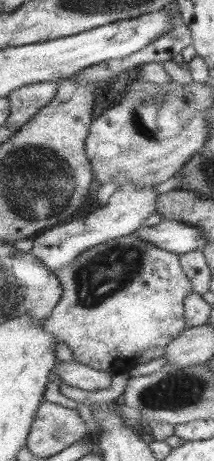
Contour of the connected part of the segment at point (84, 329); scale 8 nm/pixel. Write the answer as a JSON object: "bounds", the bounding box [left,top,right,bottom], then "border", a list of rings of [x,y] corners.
{"bounds":[46,233,195,373],"border":[[[134,233],[114,240],[106,240],[102,244],[92,246],[90,250],[82,252],[74,262],[70,262],[64,268],[55,271],[60,281],[64,285],[63,301],[55,308],[54,314],[46,322],[48,332],[56,334],[60,338],[60,343],[65,343],[74,348],[74,358],[82,364],[87,364],[98,370],[108,370],[114,373],[130,371],[140,364],[148,364],[156,358],[162,358],[168,353],[168,345],[171,345],[176,338],[180,338],[181,334],[189,328],[187,325],[187,300],[195,293],[195,287],[192,280],[188,277],[188,272],[184,270],[182,255],[176,254],[170,250],[164,250],[163,247],[156,246],[154,242],[146,242],[140,238],[140,234]]]}

